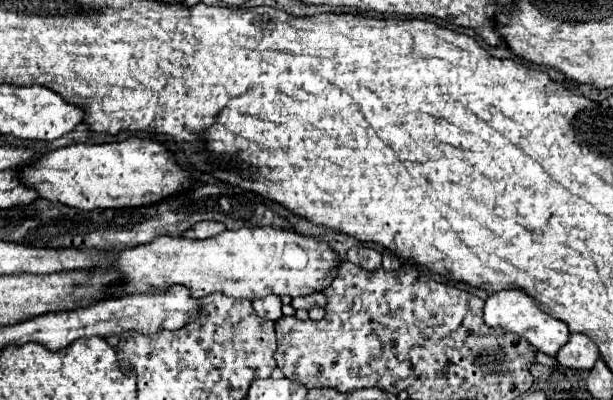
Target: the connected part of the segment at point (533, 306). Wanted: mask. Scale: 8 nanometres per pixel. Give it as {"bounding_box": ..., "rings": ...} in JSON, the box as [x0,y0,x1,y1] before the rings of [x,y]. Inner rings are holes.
{"bounding_box":[483,291,569,355],"rings":[[[499,291],[499,293],[491,293],[485,301],[485,309],[483,309],[483,319],[489,327],[503,327],[511,333],[517,333],[519,337],[527,339],[533,347],[537,347],[537,351],[543,351],[547,355],[557,355],[557,351],[561,349],[561,345],[565,345],[565,341],[569,339],[569,329],[565,323],[561,323],[559,319],[553,319],[551,315],[543,313],[537,303],[525,293],[525,291]]]}

